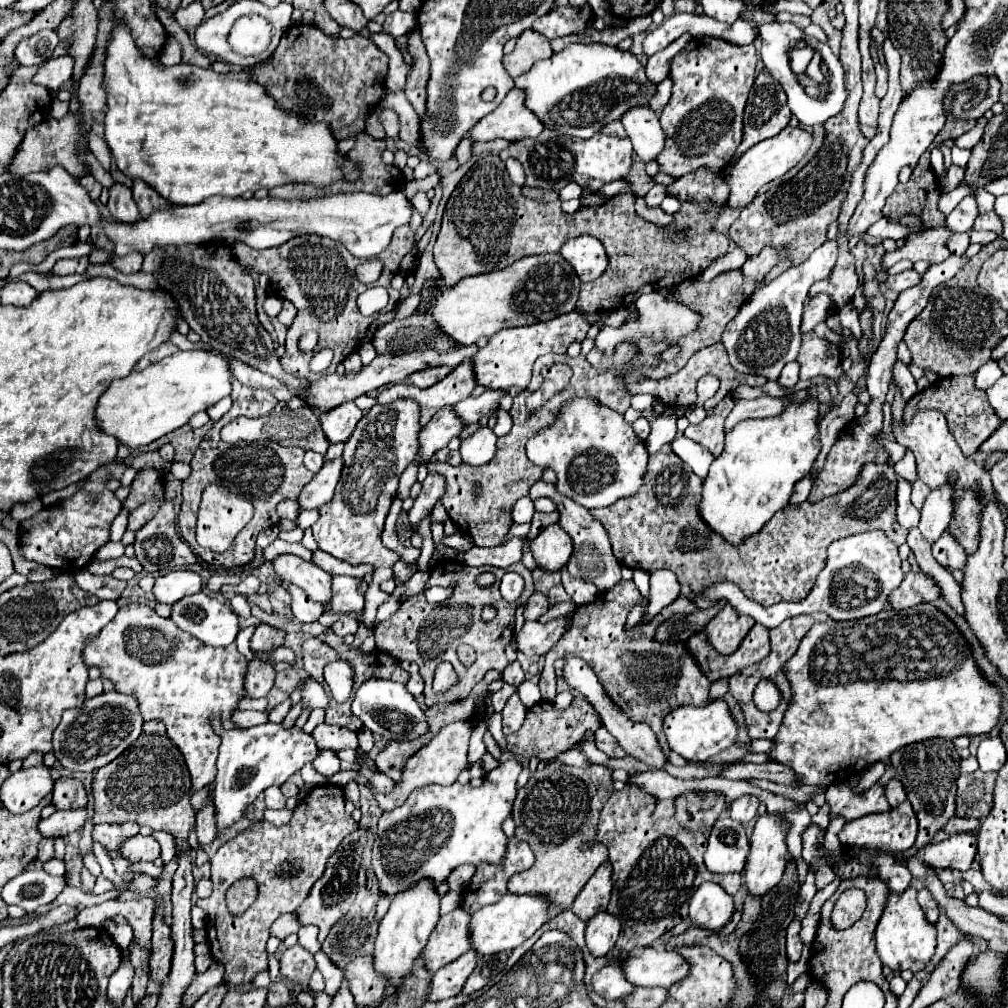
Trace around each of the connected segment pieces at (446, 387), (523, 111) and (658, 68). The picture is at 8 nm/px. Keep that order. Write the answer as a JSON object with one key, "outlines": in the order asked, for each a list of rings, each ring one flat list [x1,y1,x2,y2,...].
{"outlines":[[[466,359,458,367,454,367,450,375,446,375,442,381,438,381,438,385,432,385,430,389,418,389,414,385,396,383,396,385,390,385,388,389,382,389,376,397,376,401,390,403,398,397,410,397,410,399,418,401,420,409,422,409,420,425,426,427,426,423,434,417,434,413,440,407,454,405,454,403,470,397,474,387,476,387,474,363,472,363,472,359]],[[514,87,492,113,472,127,470,139,492,141,504,137,508,141,520,141,526,137,538,137,542,129,542,121,526,107,524,89]],[[686,33,686,35,678,37,676,41,672,41,666,49,654,53,654,55,648,59,646,75,650,77,650,81,660,83,660,81,668,75,668,71,670,71,670,63,672,63,672,59,674,59,674,55,680,53,680,51,686,47,686,43,688,43,690,39,692,39,692,37]]]}

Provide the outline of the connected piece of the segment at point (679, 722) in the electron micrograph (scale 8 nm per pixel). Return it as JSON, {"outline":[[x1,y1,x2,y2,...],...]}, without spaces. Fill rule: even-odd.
{"outline":[[716,699,704,707,680,707,674,709,664,719,664,733,672,751,682,755,688,761,706,761,716,753,728,749,738,739,738,723,730,713,730,707,724,699]]}

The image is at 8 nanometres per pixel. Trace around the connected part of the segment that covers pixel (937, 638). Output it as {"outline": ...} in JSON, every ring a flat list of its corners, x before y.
{"outline":[[920,603,914,607,906,607,906,609,886,609,878,615,862,617,856,621,828,619,826,623,818,623,806,633,796,655,784,665,784,671,792,683,794,699,790,703,790,709,784,715,778,737,774,737,774,749,770,751,770,757,772,757,772,761,790,765,798,773,798,777,802,777,804,785,832,783,834,779,840,779,840,773,846,777,850,773,864,771,868,765,872,765,876,761,888,763,888,759,894,751,898,751,900,747,910,745,914,741,924,741,924,739,932,739,932,737,956,739,960,735,970,735,970,737,972,735,986,735,1000,723,1000,717,1002,717,1002,701,1004,701,1002,689,984,677,984,673,978,669,978,665,974,661,972,647,966,641,966,637,960,633,956,623,946,613,942,613,934,603]]}

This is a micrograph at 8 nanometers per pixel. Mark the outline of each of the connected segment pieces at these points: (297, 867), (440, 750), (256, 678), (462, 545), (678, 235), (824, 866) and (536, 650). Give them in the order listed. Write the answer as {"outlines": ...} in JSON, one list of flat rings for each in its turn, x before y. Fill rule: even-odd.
{"outlines":[[[336,785,314,787,296,807,290,823,274,827,268,821,254,821,248,829,222,843,212,857,212,883,214,893,208,899,198,899,196,905,206,911,208,927,206,939,212,957,224,965,224,983,242,985,256,979,258,973,268,969,266,941,270,937,270,925,284,913,296,911,308,897,314,881,322,877,330,853,340,845,346,833,354,831,358,823,344,813,344,791],[262,851,262,871,260,871],[252,877,258,881,260,893,256,903,242,915,230,915,226,909,226,889,242,879]],[[472,719,472,721,456,721,456,723,450,723,446,727,440,729,440,733,426,745,422,747,414,757,408,759,406,767,404,767,404,775,402,775,402,781,396,783,396,789,390,793,390,795,382,795,382,793,376,793,375,788,371,782,363,777,362,779,356,778,355,782,358,784,366,785,374,791,374,797,378,801,378,805,384,809,384,811,390,811,398,805,402,805,406,801,406,797,410,795,412,789,416,787,426,787,430,783,438,783,438,785,450,785,458,779,458,775,466,769,468,765,468,745,470,745,470,735,474,731,474,727,480,723,480,719]],[[254,659,248,665,248,675,246,675,246,683,244,683,248,699,266,697,274,685,274,677,276,677,276,673,270,663,262,663,262,661]],[[456,533,452,537,444,537,444,545,446,547,452,547,452,549,458,549,462,553,466,553,470,547,474,547,474,543,470,541,470,535,468,533]],[[480,157,446,203,442,229,434,243,434,259,444,285,454,287,462,277,490,273,528,255,556,253,568,239,592,235,606,247,609,264,606,273,588,285,590,289,580,289,578,307,586,313,598,313,632,307,642,293,698,277,714,259,728,251,728,237,714,231,722,205,714,203,710,211,704,211,694,201,682,201,674,221,660,227,636,215,636,199,638,195,620,193,604,205,580,207,568,215,560,209,560,201,538,203,524,197,520,187,510,181,500,157]],[[818,859,818,861,810,863,810,869,816,871,816,887,818,887,818,889,822,889,824,885,828,885,828,883,834,881,834,877,836,877,832,865,830,865,826,859]],[[574,611,558,619,552,619,548,623,524,621,522,631,518,633,518,651,522,651,528,657,548,653,558,643,558,639,568,631,572,617,574,617]]]}

